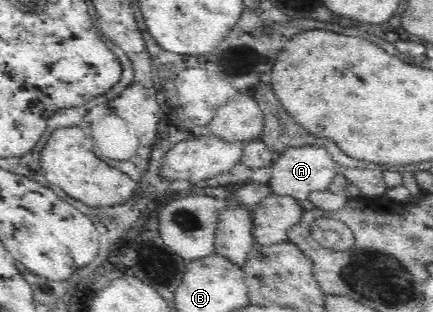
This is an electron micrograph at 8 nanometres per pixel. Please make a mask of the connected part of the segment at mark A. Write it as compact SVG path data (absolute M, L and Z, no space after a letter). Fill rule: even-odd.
M323 146L288 147L272 164L270 179L266 183L269 192L276 196L290 196L294 200L308 200L309 192L326 190L338 173L338 166Z

